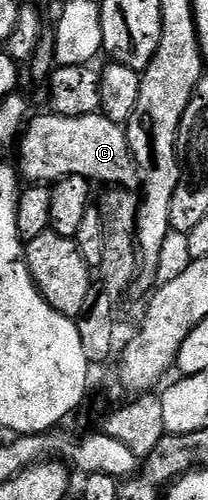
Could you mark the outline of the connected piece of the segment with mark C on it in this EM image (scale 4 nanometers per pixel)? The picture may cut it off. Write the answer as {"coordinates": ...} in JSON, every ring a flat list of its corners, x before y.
{"coordinates":[[46,111,43,117,38,117,25,126,24,136,21,138,22,150,19,151,18,157,22,160,20,164,20,173,23,178,27,177,30,183,53,183,71,177,80,175,91,183,103,181,106,187,130,187,133,181,140,177,138,164,134,162,132,151,128,147,126,130,123,126,112,123,101,112,83,117,61,117,59,113]]}

